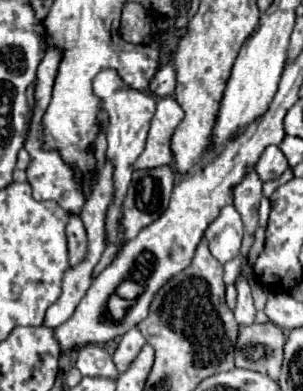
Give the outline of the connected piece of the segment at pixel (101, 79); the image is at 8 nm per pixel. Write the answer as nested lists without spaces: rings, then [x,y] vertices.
[[[106,68],[100,70],[94,80],[92,80],[92,88],[94,94],[100,98],[102,108],[108,112],[110,116],[110,126],[108,126],[108,160],[112,160],[114,164],[114,204],[108,210],[108,222],[106,222],[106,230],[108,230],[108,242],[118,242],[120,240],[120,230],[118,230],[118,222],[120,222],[120,206],[122,206],[122,198],[126,196],[126,188],[130,184],[130,176],[132,176],[132,166],[136,162],[136,158],[142,154],[144,150],[144,142],[146,142],[146,134],[150,128],[150,120],[154,116],[156,110],[156,100],[140,90],[132,90],[120,76],[116,70]]]

